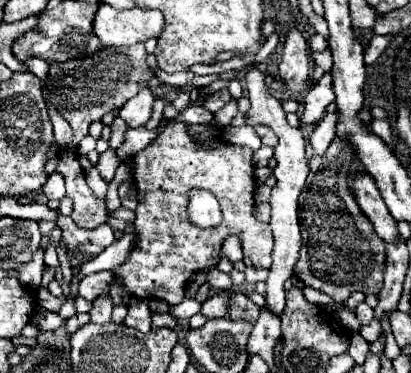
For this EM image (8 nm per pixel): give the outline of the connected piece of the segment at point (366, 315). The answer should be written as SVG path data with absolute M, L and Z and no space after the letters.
M360 302L360 304L356 306L354 314L356 314L356 318L358 318L360 324L370 324L370 320L374 318L374 310L372 310L366 302Z

